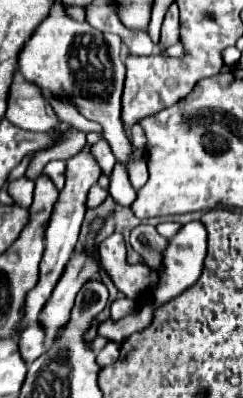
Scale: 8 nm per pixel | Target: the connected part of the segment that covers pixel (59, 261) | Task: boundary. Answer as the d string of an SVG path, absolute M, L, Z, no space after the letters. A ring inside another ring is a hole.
M85 145L77 155L67 159L65 187L59 193L59 199L53 207L53 215L49 219L49 227L45 229L45 239L47 241L45 241L45 253L43 253L43 259L41 259L39 283L29 293L29 299L25 299L25 323L21 323L21 327L37 323L37 315L41 313L41 307L47 303L47 299L51 297L51 291L55 289L59 277L63 275L63 271L65 271L65 267L67 267L67 263L69 263L69 259L75 251L77 239L79 239L79 229L81 229L81 223L83 223L83 217L85 217L85 211L87 211L87 205L85 205L87 203L87 193L97 183L99 175L101 175L101 167L91 155L91 145Z

